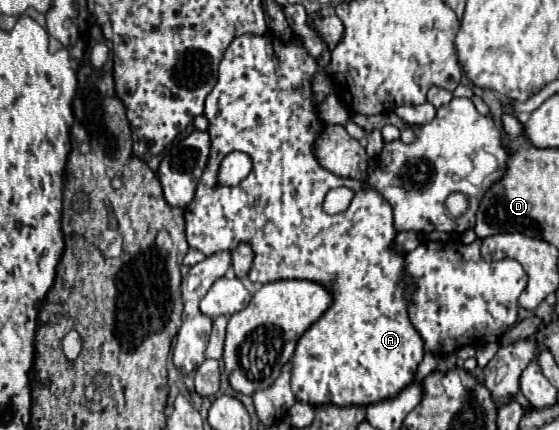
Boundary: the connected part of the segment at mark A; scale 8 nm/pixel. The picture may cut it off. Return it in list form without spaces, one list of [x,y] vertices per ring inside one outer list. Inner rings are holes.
[[[267,33],[267,35],[241,35],[237,39],[231,41],[229,49],[225,51],[221,63],[219,63],[219,75],[217,75],[217,85],[213,87],[213,91],[209,93],[207,101],[205,101],[205,115],[209,119],[209,135],[211,135],[211,157],[209,157],[209,163],[199,179],[199,185],[197,185],[197,193],[195,193],[195,199],[191,201],[191,205],[185,207],[185,223],[187,223],[187,243],[199,251],[203,251],[205,255],[215,255],[219,251],[225,251],[225,249],[235,249],[237,243],[251,243],[253,251],[255,251],[255,261],[253,261],[253,271],[249,271],[249,279],[253,283],[269,283],[269,281],[277,281],[277,279],[311,279],[315,277],[315,281],[323,283],[331,293],[333,293],[333,305],[325,311],[325,315],[313,323],[305,333],[303,337],[299,339],[297,343],[297,349],[295,349],[295,355],[291,359],[293,363],[293,377],[291,377],[291,389],[295,393],[295,397],[303,403],[309,403],[309,405],[323,405],[323,403],[333,403],[333,405],[339,405],[339,407],[347,407],[347,405],[371,405],[371,403],[377,403],[377,401],[383,401],[383,399],[393,399],[397,393],[401,393],[407,385],[413,383],[415,379],[415,373],[417,373],[417,365],[421,363],[423,359],[423,339],[421,335],[417,333],[417,329],[411,325],[409,321],[409,313],[407,313],[407,295],[409,295],[409,289],[405,289],[405,271],[403,271],[403,255],[391,251],[391,243],[395,239],[395,227],[393,227],[393,211],[389,207],[389,203],[385,203],[385,199],[381,197],[379,191],[375,189],[367,189],[361,181],[353,181],[353,179],[343,179],[343,177],[337,177],[329,171],[325,171],[315,155],[313,155],[313,143],[317,139],[317,135],[323,131],[325,123],[319,121],[317,117],[317,111],[315,111],[315,103],[313,103],[313,95],[311,95],[311,79],[313,75],[317,73],[317,61],[311,59],[301,43],[299,37],[295,37],[293,41],[289,43],[283,43],[279,37],[275,37],[273,33]],[[231,151],[243,151],[247,155],[251,155],[253,159],[253,169],[251,173],[237,185],[237,187],[215,187],[217,185],[217,171],[219,171],[219,165],[223,161],[223,157]],[[333,187],[349,187],[355,191],[355,197],[351,201],[351,205],[347,207],[347,211],[343,213],[337,213],[337,215],[327,215],[321,207],[325,195],[329,189]]]

